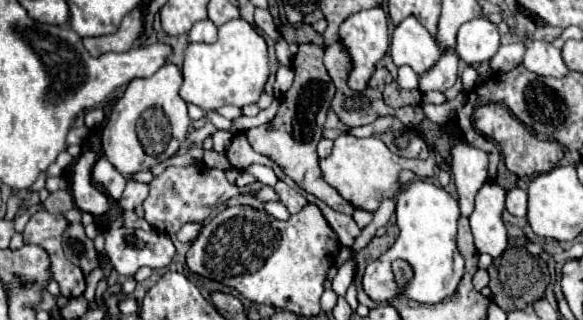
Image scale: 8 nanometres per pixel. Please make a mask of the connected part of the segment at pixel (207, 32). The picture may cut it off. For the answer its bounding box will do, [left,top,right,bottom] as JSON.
[189,19,217,43]

